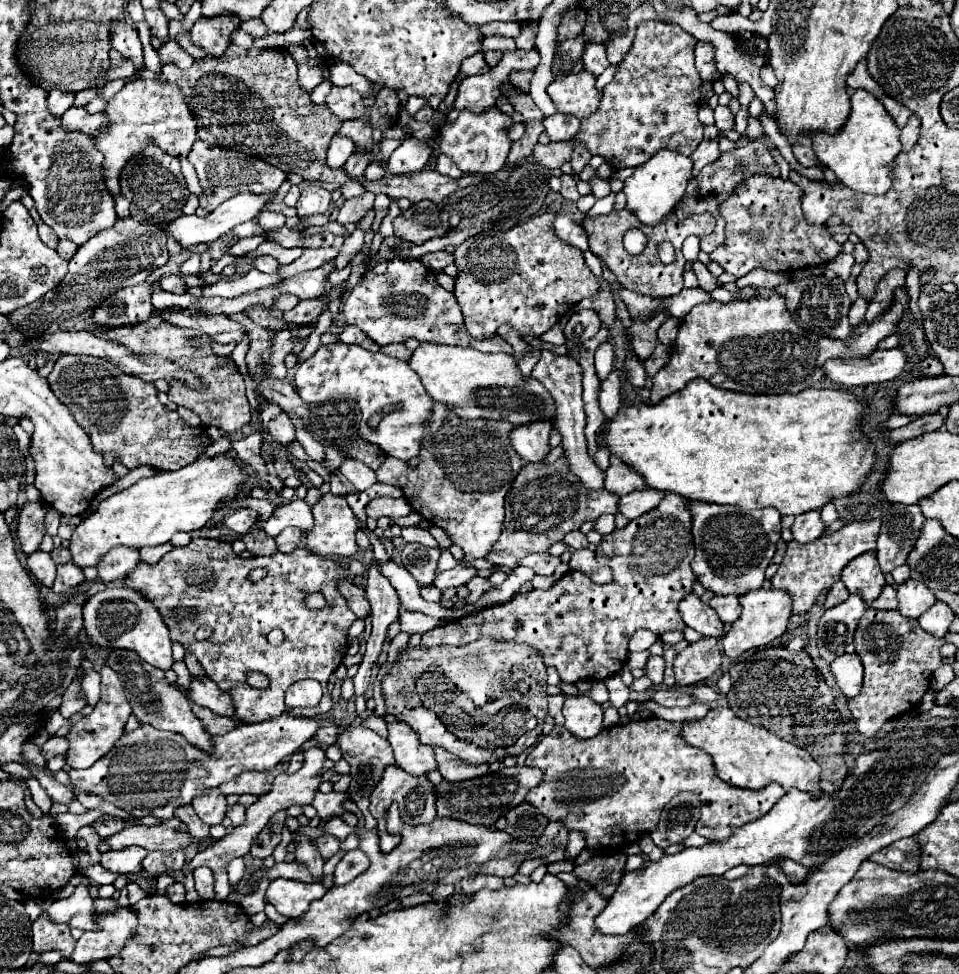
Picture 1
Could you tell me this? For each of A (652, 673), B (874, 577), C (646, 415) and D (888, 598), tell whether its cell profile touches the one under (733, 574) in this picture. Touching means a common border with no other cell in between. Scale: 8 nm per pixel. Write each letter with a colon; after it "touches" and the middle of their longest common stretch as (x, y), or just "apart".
A: apart
B: apart
C: touches (738, 506)
D: apart

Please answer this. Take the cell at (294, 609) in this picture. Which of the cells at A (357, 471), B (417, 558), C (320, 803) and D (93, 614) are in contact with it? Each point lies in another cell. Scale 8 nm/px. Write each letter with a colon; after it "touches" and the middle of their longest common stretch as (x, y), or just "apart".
A: apart
B: apart
C: apart
D: touches (149, 600)

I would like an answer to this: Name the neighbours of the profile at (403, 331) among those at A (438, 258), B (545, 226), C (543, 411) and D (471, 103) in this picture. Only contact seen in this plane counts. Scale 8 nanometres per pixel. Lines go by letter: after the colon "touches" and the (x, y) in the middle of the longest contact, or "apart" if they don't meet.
A: touches (427, 266)
B: touches (464, 324)
C: touches (467, 346)
D: apart

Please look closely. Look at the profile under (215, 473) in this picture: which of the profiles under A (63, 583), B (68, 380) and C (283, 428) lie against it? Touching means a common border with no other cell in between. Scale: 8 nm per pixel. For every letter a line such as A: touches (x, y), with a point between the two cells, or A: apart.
A: touches (76, 565)
B: touches (182, 466)
C: apart

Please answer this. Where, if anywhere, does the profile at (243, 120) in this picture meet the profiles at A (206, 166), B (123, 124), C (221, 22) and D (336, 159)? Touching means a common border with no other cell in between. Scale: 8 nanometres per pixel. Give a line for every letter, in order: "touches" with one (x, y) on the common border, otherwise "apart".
A: touches (242, 154)
B: touches (185, 102)
C: touches (215, 57)
D: touches (326, 155)

